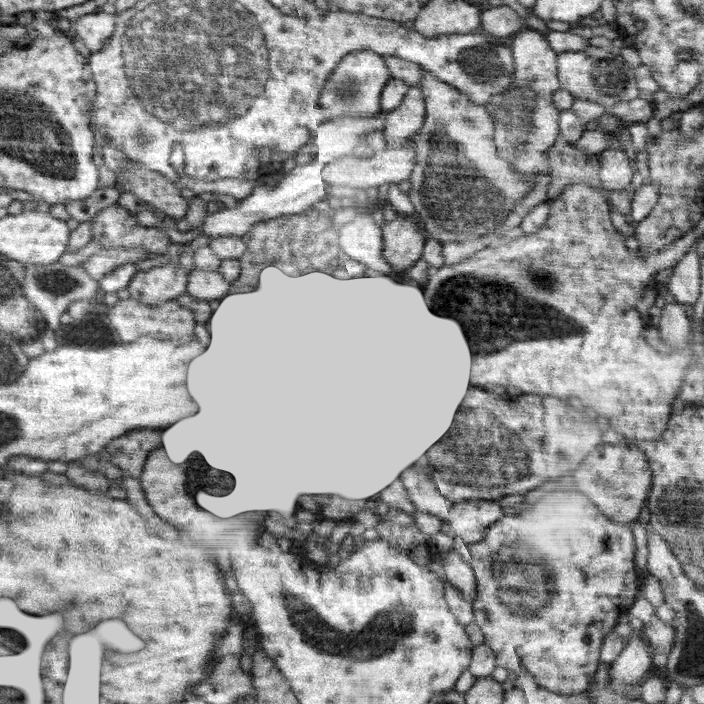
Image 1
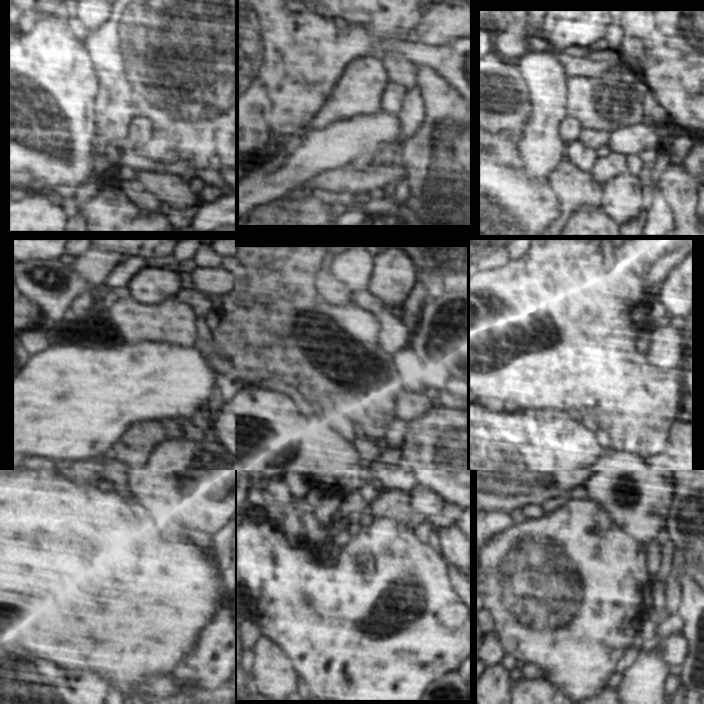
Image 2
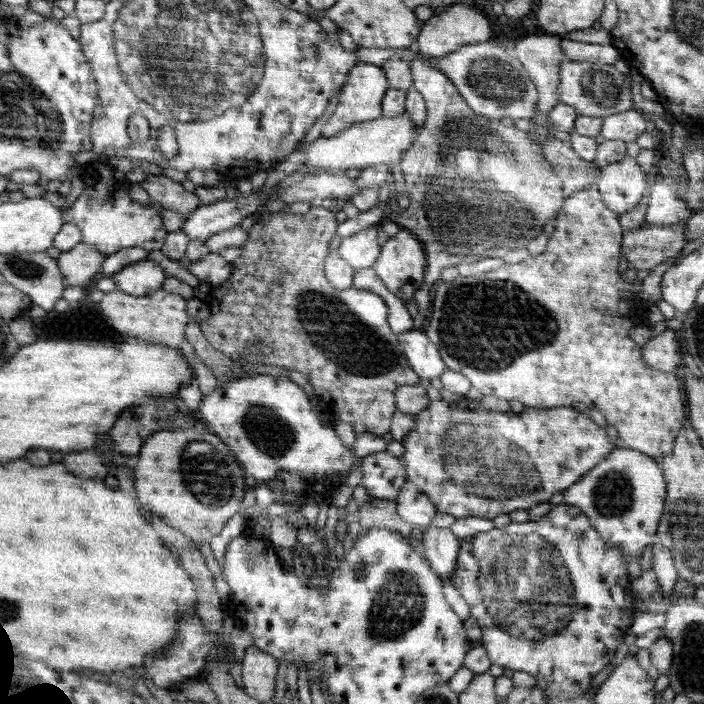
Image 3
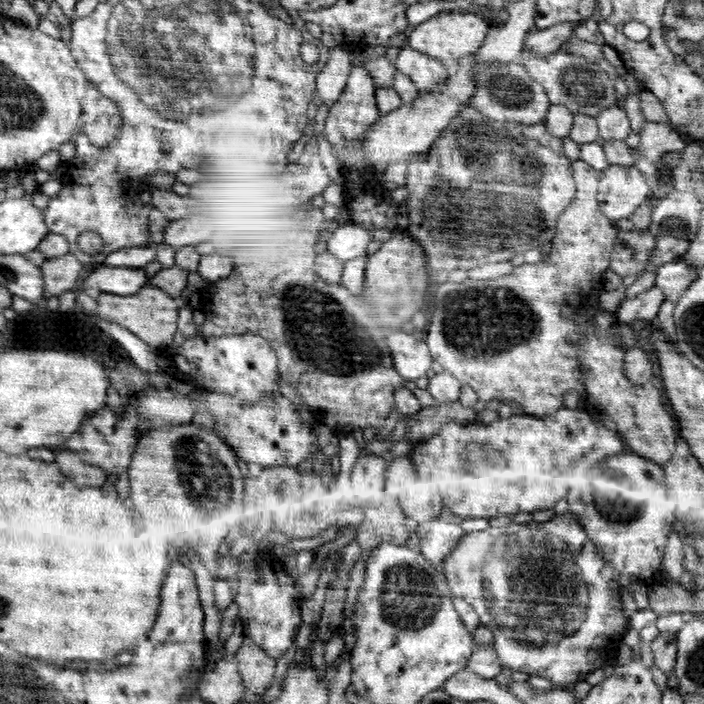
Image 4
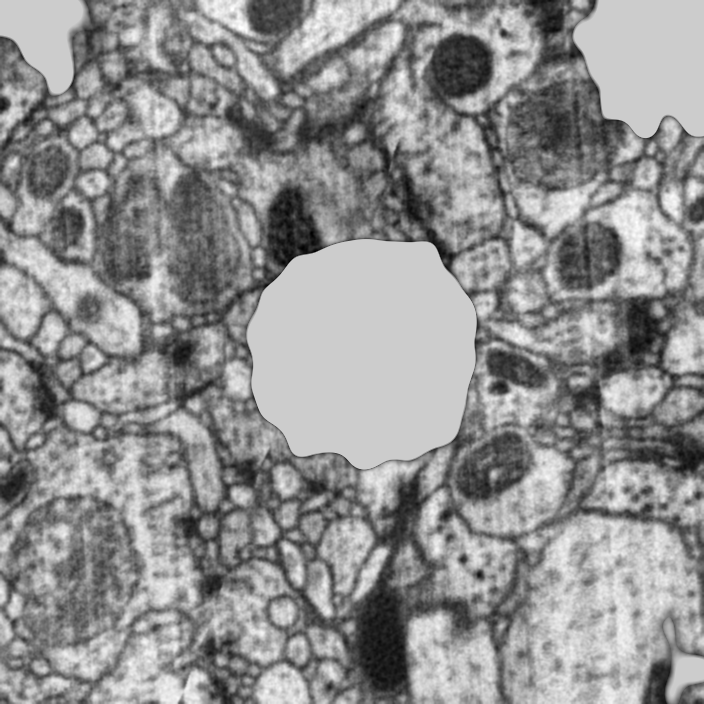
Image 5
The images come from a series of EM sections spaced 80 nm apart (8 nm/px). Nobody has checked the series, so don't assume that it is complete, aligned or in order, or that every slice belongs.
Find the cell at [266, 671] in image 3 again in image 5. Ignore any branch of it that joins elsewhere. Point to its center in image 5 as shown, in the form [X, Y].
[681, 404]

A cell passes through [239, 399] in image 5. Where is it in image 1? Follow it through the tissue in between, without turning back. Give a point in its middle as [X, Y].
[363, 240]

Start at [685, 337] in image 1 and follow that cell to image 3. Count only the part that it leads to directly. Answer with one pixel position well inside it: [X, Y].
[664, 354]

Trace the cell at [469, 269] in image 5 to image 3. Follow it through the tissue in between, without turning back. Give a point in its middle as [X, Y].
[414, 507]

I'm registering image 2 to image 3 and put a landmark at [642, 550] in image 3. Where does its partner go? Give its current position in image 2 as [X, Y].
[655, 546]

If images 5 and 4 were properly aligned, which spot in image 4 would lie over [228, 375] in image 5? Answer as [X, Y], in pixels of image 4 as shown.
[349, 231]

